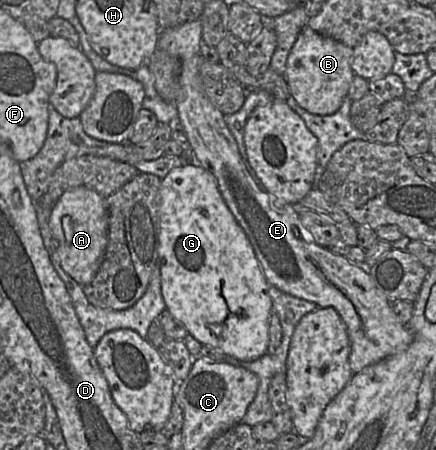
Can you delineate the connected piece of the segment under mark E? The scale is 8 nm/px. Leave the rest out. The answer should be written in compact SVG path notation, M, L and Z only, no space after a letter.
M201 19L178 27L162 29L158 48L181 60L179 76L181 95L176 103L179 121L184 127L197 163L214 176L225 203L247 235L268 283L287 294L313 302L318 307L332 307L339 313L346 324L350 339L349 365L353 374L406 349L413 341L413 332L396 318L392 304L374 284L369 274L370 268L368 266L361 268L350 262L346 256L334 254L327 247L315 243L300 222L297 205L285 204L278 207L275 205L275 197L258 188L242 160L237 142L225 122L224 114L210 102L204 92L199 71L202 31Z

